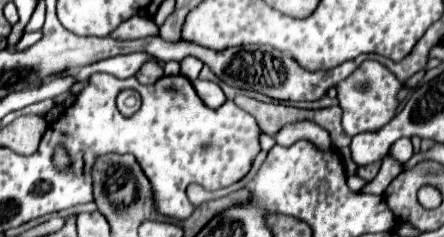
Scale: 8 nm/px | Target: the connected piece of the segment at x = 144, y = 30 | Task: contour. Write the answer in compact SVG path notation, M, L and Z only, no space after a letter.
M132 16L124 24L120 24L110 36L116 40L138 40L138 38L146 38L152 34L158 34L158 28L150 18Z

